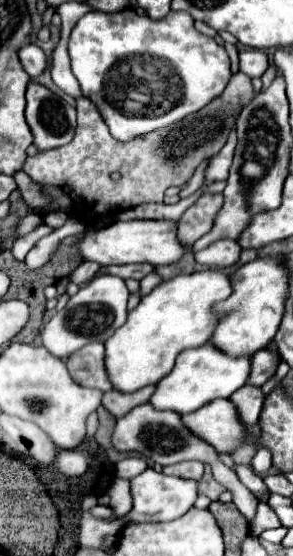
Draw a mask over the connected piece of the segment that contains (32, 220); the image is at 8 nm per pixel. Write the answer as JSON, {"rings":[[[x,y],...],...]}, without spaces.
{"rings":[[[29,214],[27,218],[23,218],[23,224],[19,226],[19,236],[25,236],[27,232],[31,232],[35,226],[39,226],[43,220],[41,220],[41,216],[37,216],[37,214]]]}

